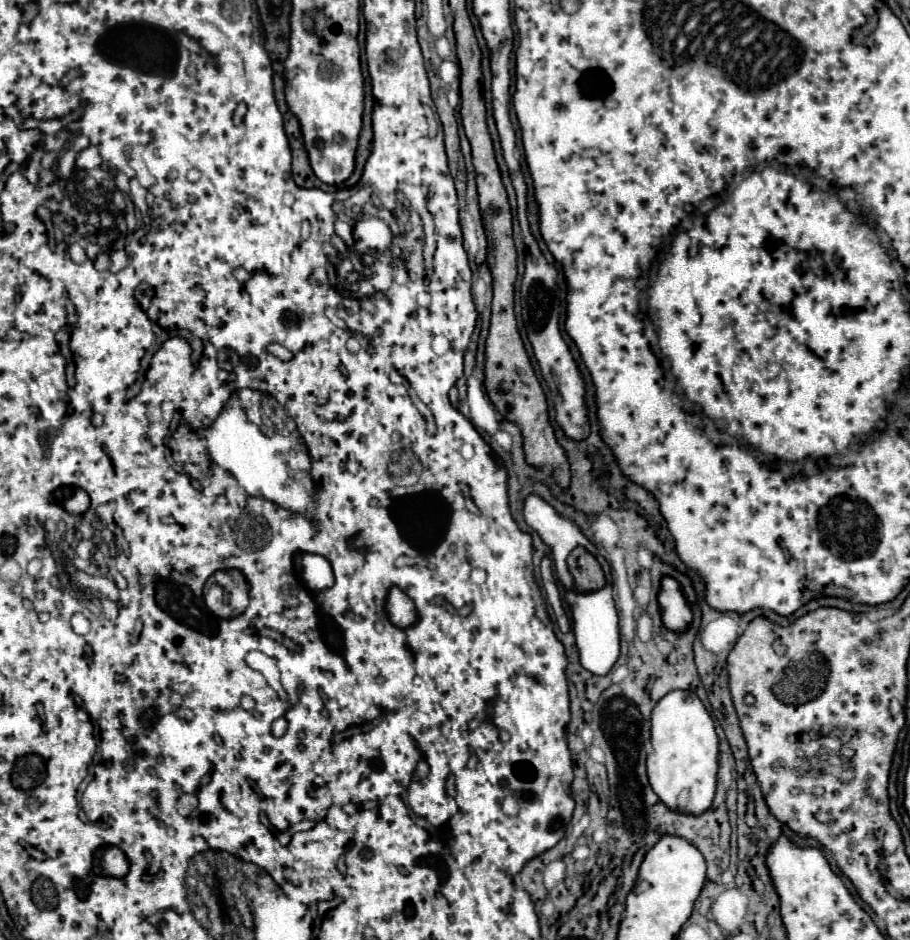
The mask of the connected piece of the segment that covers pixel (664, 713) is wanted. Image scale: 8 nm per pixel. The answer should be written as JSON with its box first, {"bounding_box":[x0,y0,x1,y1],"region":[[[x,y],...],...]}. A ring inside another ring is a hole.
{"bounding_box":[647,690,719,816],"region":[[[673,690],[653,708],[653,752],[647,756],[647,776],[653,792],[673,812],[701,816],[709,810],[717,790],[719,740],[713,720],[691,690]]]}

